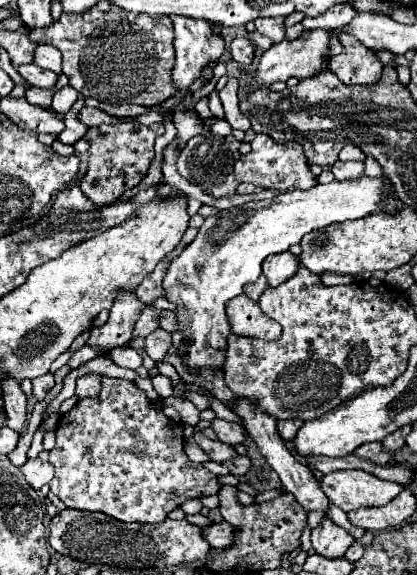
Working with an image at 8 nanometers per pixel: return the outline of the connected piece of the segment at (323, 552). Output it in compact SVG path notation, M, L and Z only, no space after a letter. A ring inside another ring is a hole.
M328 516L312 530L312 546L320 556L340 558L356 542L348 530L332 522Z

